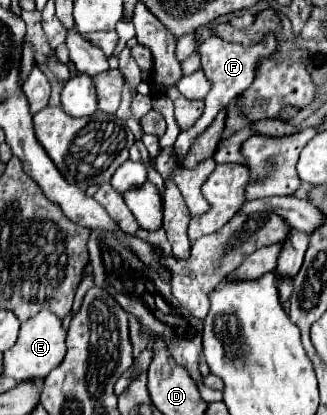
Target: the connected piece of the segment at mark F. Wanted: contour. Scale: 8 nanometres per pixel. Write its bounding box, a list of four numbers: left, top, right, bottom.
[175,35,277,159]

